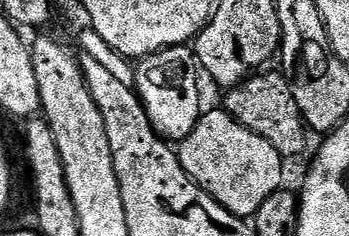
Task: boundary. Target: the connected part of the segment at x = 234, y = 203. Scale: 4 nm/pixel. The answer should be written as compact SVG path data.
M222 108L204 112L195 129L178 146L179 162L214 201L233 215L254 218L255 212L284 184L284 158L269 142L241 127Z

